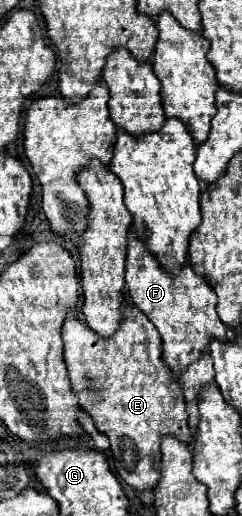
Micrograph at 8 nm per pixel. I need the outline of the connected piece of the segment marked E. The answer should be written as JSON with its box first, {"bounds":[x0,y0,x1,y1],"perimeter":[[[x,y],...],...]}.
{"bounds":[64,299,192,491],"perimeter":[[[128,299],[120,303],[122,321],[114,335],[102,337],[94,333],[84,321],[78,319],[78,309],[72,309],[64,321],[64,361],[68,365],[70,385],[80,403],[80,407],[94,419],[98,431],[108,435],[114,467],[118,475],[136,491],[154,489],[160,479],[160,439],[164,433],[182,439],[184,443],[192,441],[192,431],[188,427],[186,401],[180,389],[180,383],[170,377],[166,361],[162,361],[162,339],[158,329],[146,321],[144,313],[138,311]]]}

